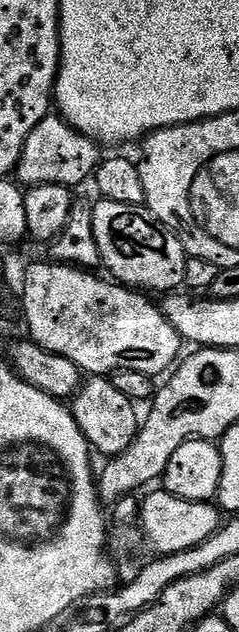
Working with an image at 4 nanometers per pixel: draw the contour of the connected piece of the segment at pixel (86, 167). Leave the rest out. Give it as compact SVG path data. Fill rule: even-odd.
M51 113L32 129L16 164L16 179L27 188L40 187L44 183L55 183L61 187L77 189L82 182L93 176L100 162L99 144L79 133L61 114Z

